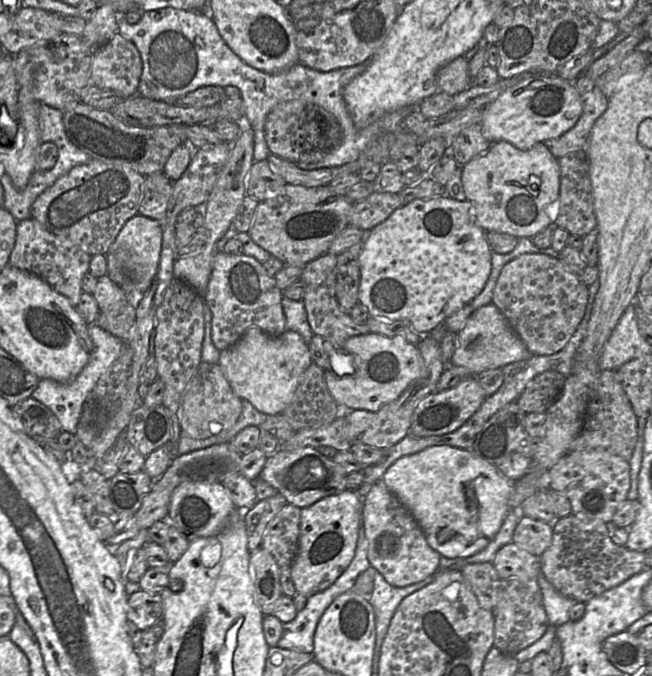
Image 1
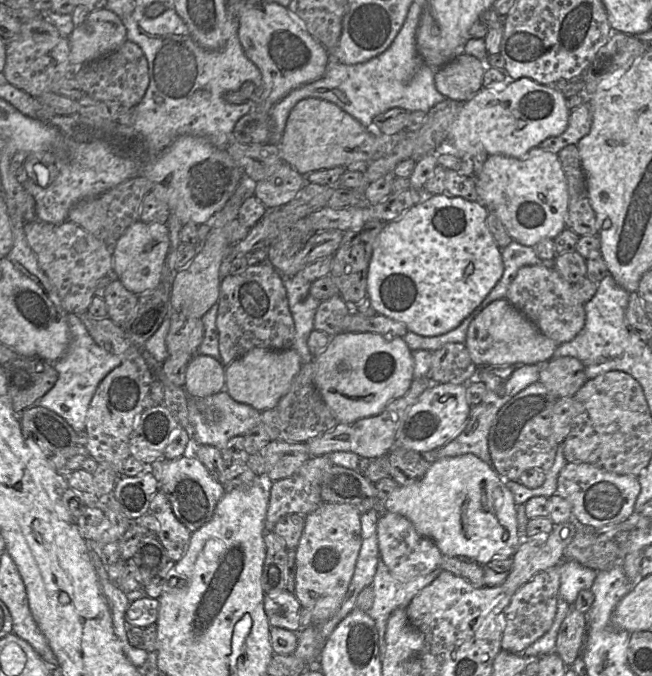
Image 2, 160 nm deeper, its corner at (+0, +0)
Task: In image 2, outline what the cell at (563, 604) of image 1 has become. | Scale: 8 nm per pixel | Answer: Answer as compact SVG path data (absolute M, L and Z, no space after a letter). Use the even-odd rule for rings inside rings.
M563 560L559 566L559 596L569 605L573 605L581 590L590 589L597 571L584 567L573 560Z

